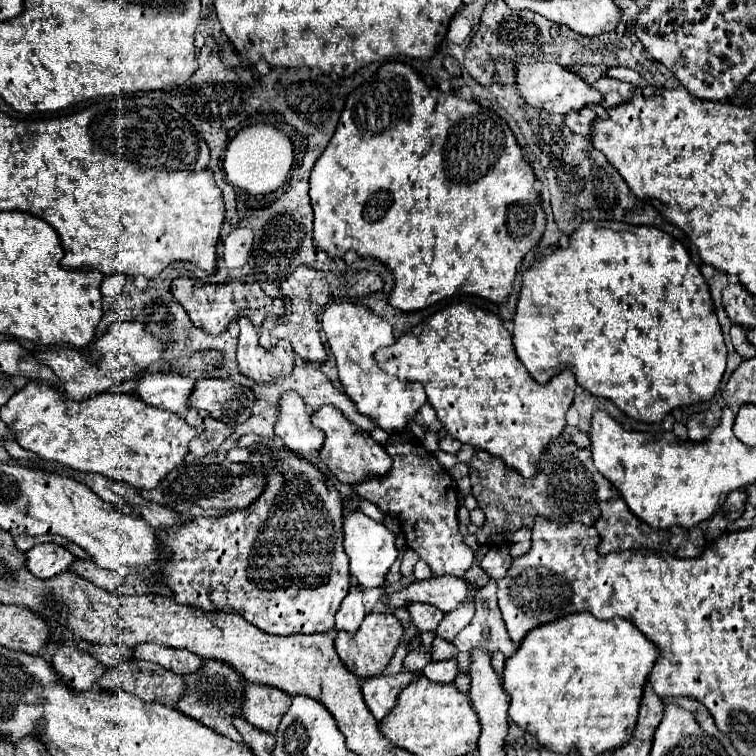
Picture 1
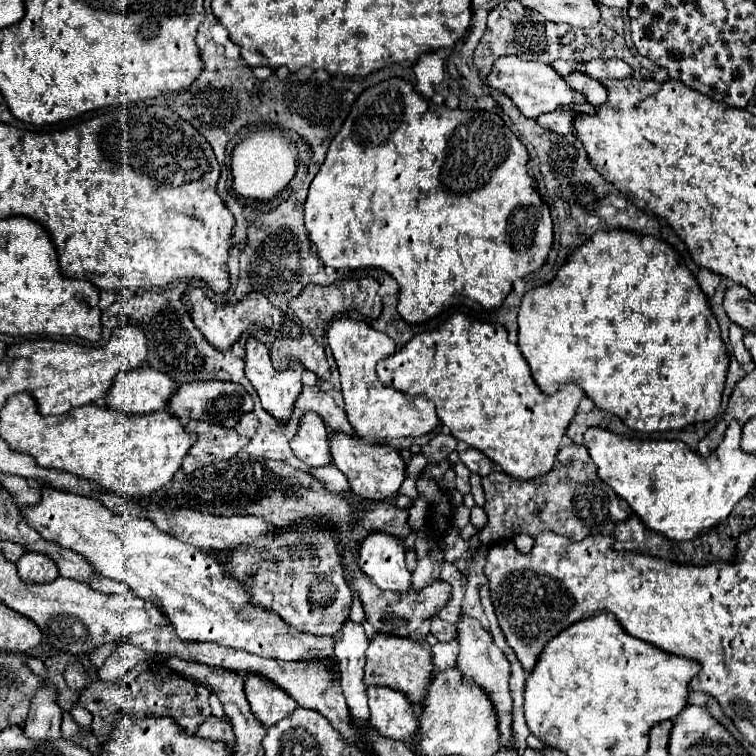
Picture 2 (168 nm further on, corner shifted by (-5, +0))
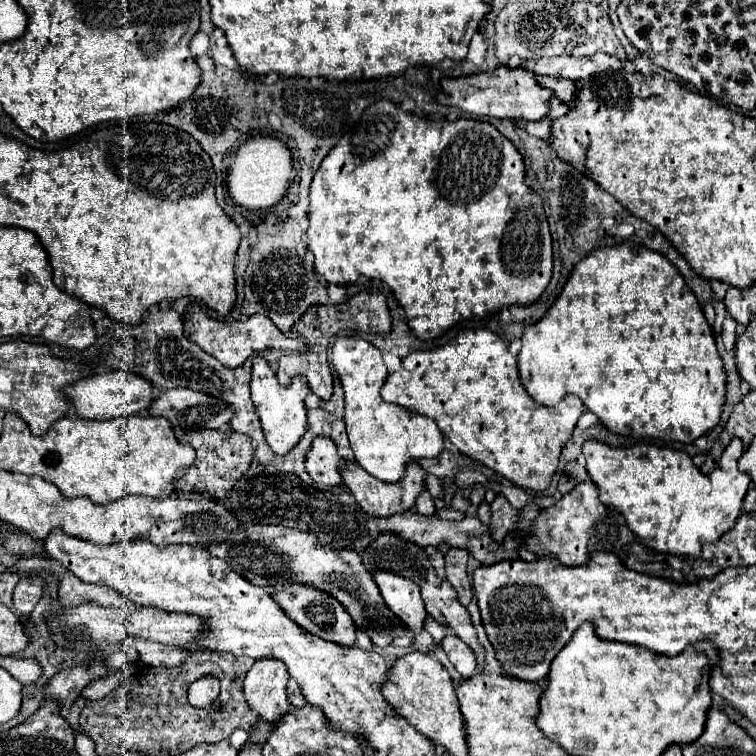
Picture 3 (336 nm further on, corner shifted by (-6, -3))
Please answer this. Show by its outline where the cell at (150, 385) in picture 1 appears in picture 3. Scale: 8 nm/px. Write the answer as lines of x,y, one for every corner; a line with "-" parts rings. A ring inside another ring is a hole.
111,370
79,380
73,386
69,386
65,392
75,404
77,416
89,420
111,420
119,416
145,414
151,402
155,400
155,388
151,386
151,382
147,382
147,378
141,378
137,374
115,374

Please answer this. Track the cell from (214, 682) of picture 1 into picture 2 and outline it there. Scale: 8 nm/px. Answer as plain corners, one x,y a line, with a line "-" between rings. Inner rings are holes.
218,717
206,719
206,723
202,723
202,727
198,727
196,735
204,737
204,739
214,739
214,741
226,743
228,747
234,745
234,731
232,731
232,727
228,723
224,723
224,721
220,721

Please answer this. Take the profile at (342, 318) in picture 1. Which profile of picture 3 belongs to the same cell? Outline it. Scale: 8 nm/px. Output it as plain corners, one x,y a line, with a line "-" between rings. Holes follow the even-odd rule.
337,336
333,344
333,366
345,390
345,424
355,460
375,478
397,482
403,478
405,464
417,458
433,458
443,450
443,432
431,418
411,414
395,404
381,400
379,390
387,376
381,350
363,338

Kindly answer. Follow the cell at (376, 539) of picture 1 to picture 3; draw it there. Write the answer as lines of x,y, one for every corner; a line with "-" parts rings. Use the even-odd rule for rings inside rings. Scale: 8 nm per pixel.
371,570
371,574
389,610
395,612
409,630
419,632
427,616
421,594
419,594
419,586
407,580
405,576
391,574
391,570

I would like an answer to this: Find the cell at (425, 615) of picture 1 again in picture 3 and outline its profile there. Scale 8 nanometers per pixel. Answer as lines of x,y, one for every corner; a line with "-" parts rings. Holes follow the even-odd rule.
449,634
441,640
441,648
445,650
445,654
449,656
451,664
457,668
457,672
463,676
463,678
469,678
475,674
475,666
477,666
477,660
475,660
475,654
473,650
457,636

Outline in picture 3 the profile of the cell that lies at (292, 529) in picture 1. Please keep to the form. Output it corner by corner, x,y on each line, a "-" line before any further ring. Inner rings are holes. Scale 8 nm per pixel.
289,584
287,590
281,590
277,594
279,596
275,596
275,602
283,608
283,612
295,624
305,628
307,632
311,632
323,640
337,642
341,646
355,644
355,622
351,622
351,616
347,614
347,610
343,610
343,606
339,606
339,602
335,598
331,598
331,594
327,594
323,590
315,590
313,586
303,586
303,584

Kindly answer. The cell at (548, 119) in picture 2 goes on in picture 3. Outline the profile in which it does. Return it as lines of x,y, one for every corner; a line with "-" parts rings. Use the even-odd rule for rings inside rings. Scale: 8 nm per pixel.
543,118
539,122
527,122
525,130
537,138
543,138
543,140
549,140
551,138
551,120
549,118

